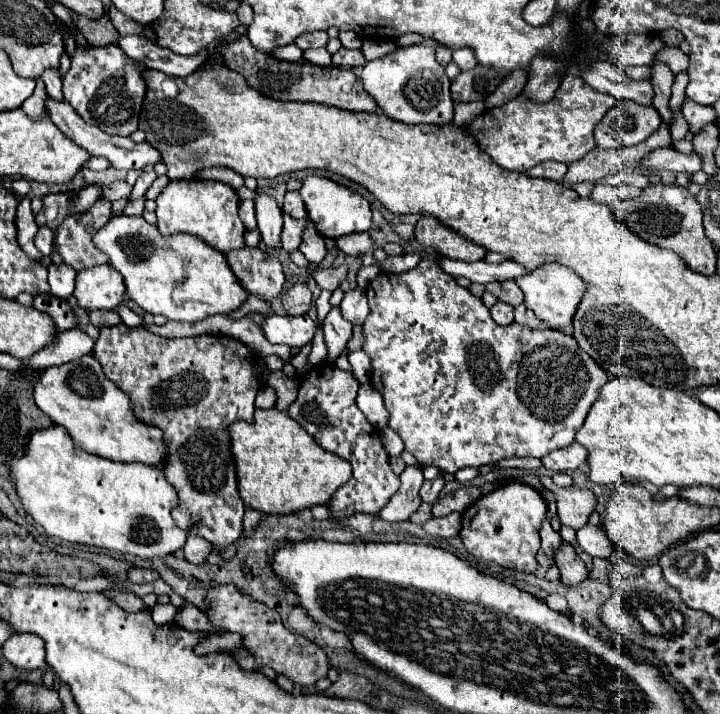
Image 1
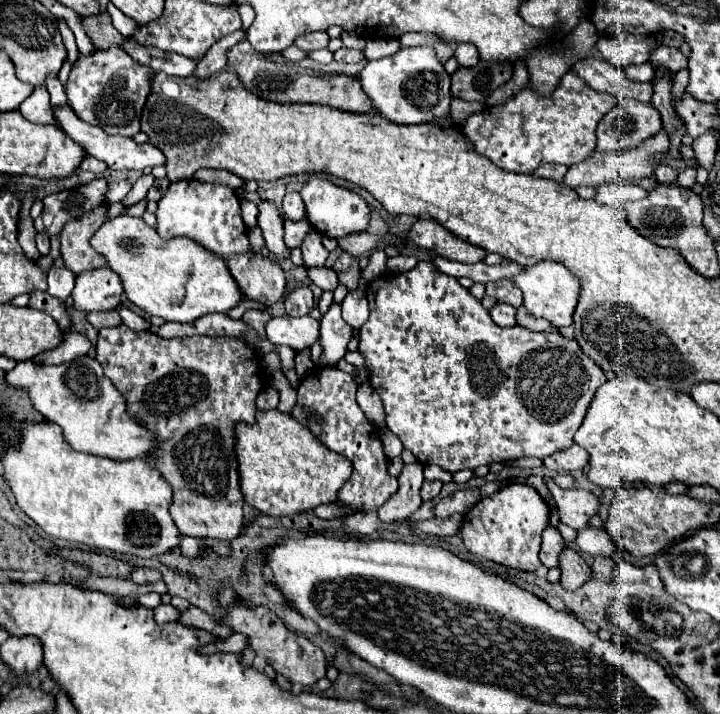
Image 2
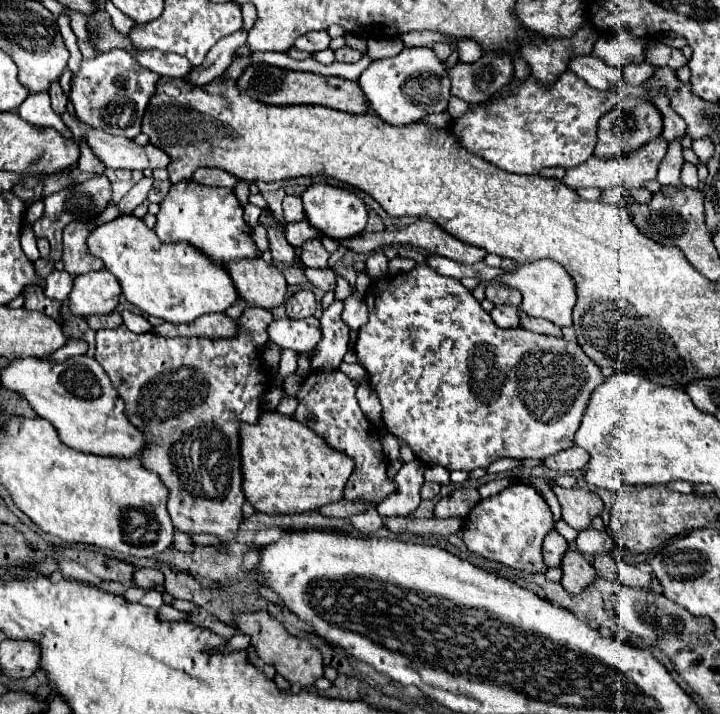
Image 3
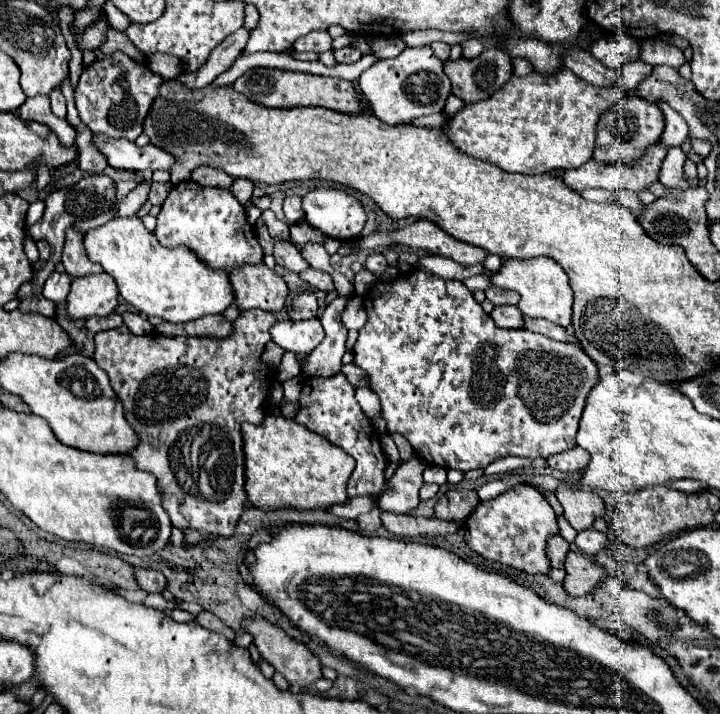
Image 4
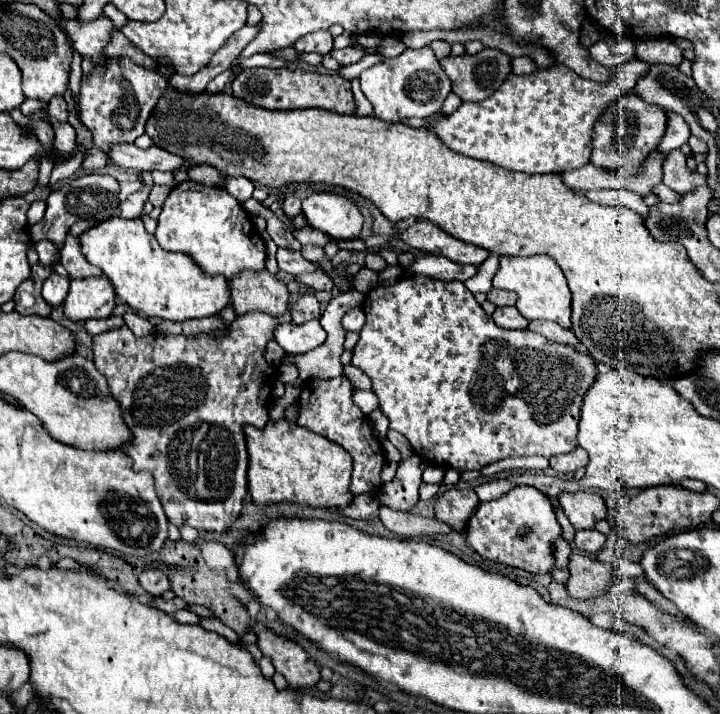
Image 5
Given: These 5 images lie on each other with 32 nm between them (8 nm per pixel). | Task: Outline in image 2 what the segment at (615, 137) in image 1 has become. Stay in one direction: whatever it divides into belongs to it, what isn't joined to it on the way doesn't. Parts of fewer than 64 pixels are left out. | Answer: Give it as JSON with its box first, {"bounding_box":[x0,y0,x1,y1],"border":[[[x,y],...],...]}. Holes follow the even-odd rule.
{"bounding_box":[596,100,662,152],"border":[[[620,100],[596,128],[596,150],[610,152],[622,148],[634,148],[648,140],[662,128],[660,112],[652,104],[638,100]],[[632,122],[632,124],[630,124]],[[630,128],[640,138],[630,138]]]}

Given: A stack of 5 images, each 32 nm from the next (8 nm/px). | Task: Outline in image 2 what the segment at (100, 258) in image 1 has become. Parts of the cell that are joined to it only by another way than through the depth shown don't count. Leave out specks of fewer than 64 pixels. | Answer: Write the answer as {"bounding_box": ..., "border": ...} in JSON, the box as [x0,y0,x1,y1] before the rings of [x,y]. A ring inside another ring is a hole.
{"bounding_box":[60,204,108,274],"border":[[[104,204],[104,208],[96,208],[96,212],[88,212],[88,216],[80,216],[64,224],[60,232],[60,254],[64,266],[74,274],[104,266],[104,256],[92,252],[90,238],[106,222],[106,212],[108,204]]]}

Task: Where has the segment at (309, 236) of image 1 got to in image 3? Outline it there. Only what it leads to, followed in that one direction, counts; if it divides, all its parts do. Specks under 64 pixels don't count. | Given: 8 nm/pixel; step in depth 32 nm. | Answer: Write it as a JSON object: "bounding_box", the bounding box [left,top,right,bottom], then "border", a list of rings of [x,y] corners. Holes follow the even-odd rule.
{"bounding_box":[302,238,330,268],"border":[[[320,238],[308,240],[302,244],[302,262],[308,268],[328,268],[328,256],[330,252],[322,246]]]}

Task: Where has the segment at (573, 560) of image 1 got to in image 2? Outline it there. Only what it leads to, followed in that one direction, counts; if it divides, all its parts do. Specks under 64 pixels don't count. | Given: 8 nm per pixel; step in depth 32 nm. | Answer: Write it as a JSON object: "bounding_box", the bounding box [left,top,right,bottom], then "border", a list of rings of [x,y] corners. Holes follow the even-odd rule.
{"bounding_box":[558,546,592,590],"border":[[[566,546],[560,552],[558,566],[562,570],[560,584],[566,590],[576,590],[576,588],[580,588],[584,582],[588,582],[592,578],[592,570],[586,566],[586,562],[582,560],[582,556],[578,552],[574,552],[570,546]]]}

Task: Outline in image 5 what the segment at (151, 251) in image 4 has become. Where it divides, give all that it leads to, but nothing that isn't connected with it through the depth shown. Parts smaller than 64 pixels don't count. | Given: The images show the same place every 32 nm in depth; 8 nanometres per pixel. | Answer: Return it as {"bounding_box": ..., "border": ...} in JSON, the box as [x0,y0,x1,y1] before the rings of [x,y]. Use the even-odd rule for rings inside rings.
{"bounding_box":[80,218,230,322],"border":[[[110,218],[80,236],[80,246],[88,262],[100,266],[112,280],[116,294],[144,316],[160,316],[170,322],[220,314],[230,304],[228,280],[224,276],[204,276],[184,252],[164,252],[158,240],[146,232],[140,218]]]}

